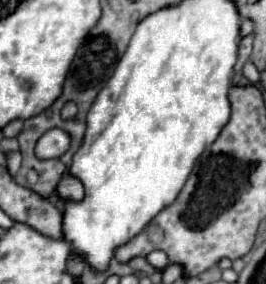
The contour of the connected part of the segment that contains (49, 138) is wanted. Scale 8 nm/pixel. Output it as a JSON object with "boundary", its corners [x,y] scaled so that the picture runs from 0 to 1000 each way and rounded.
{"boundary":[[[184,454],[132,518],[132,546],[154,560],[199,560],[252,539],[267,518],[267,482],[237,454]]]}

